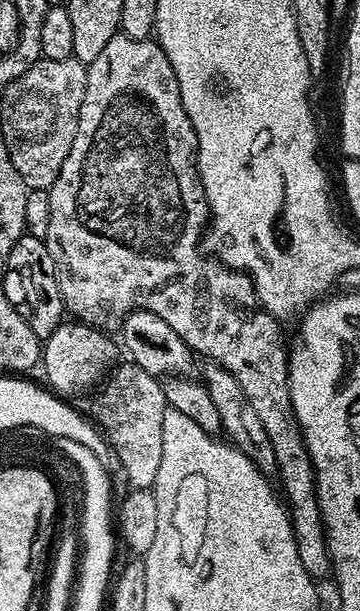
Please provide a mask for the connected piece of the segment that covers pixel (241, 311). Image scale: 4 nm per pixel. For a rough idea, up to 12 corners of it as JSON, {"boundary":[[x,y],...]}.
{"boundary":[[169,56],[87,66],[45,241],[72,319],[161,316],[238,380],[297,556],[332,573],[255,285],[201,249],[198,144]]}

